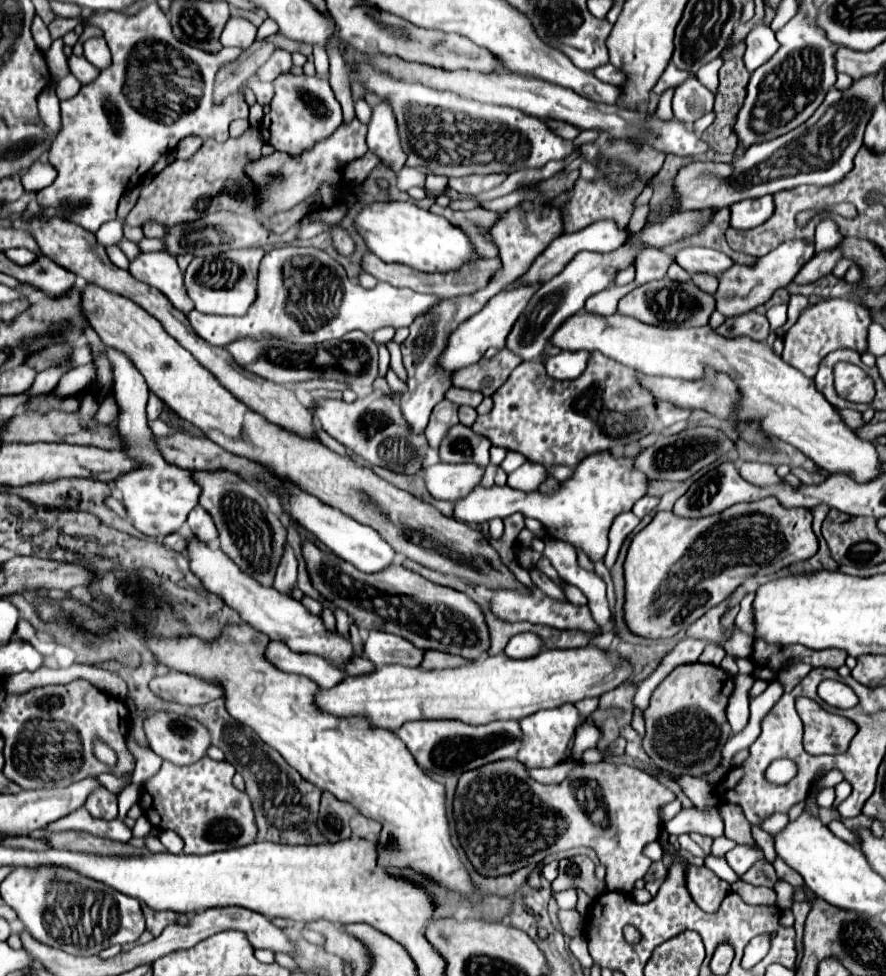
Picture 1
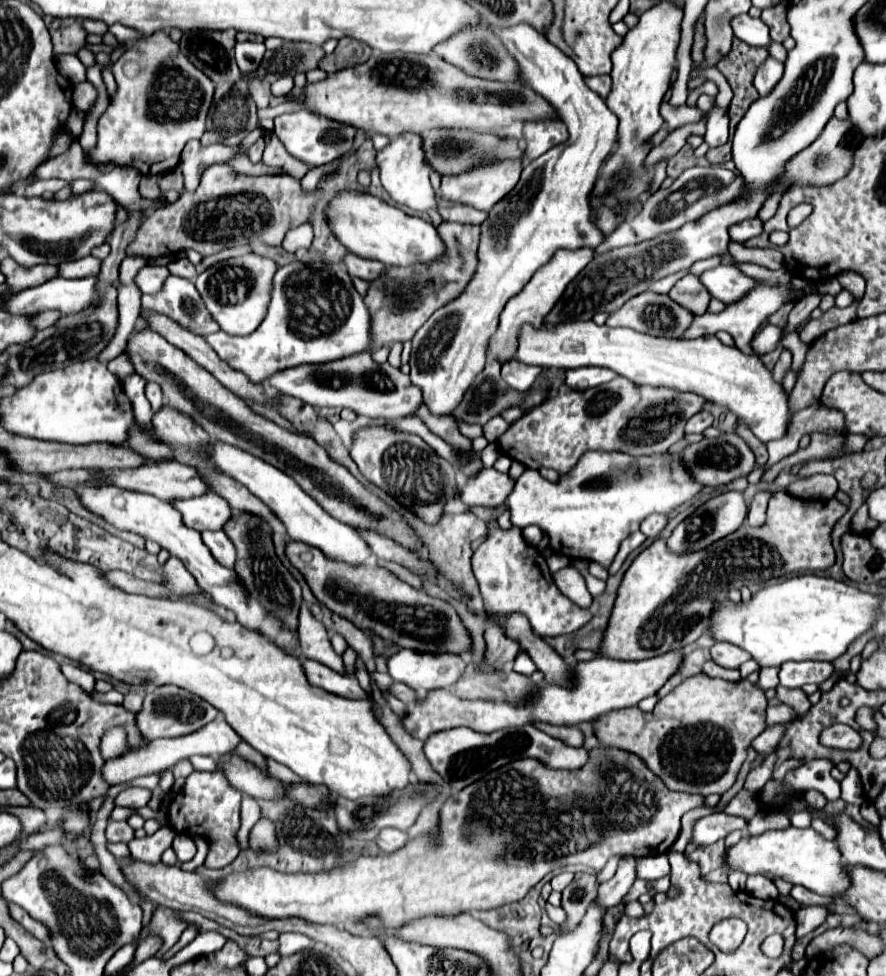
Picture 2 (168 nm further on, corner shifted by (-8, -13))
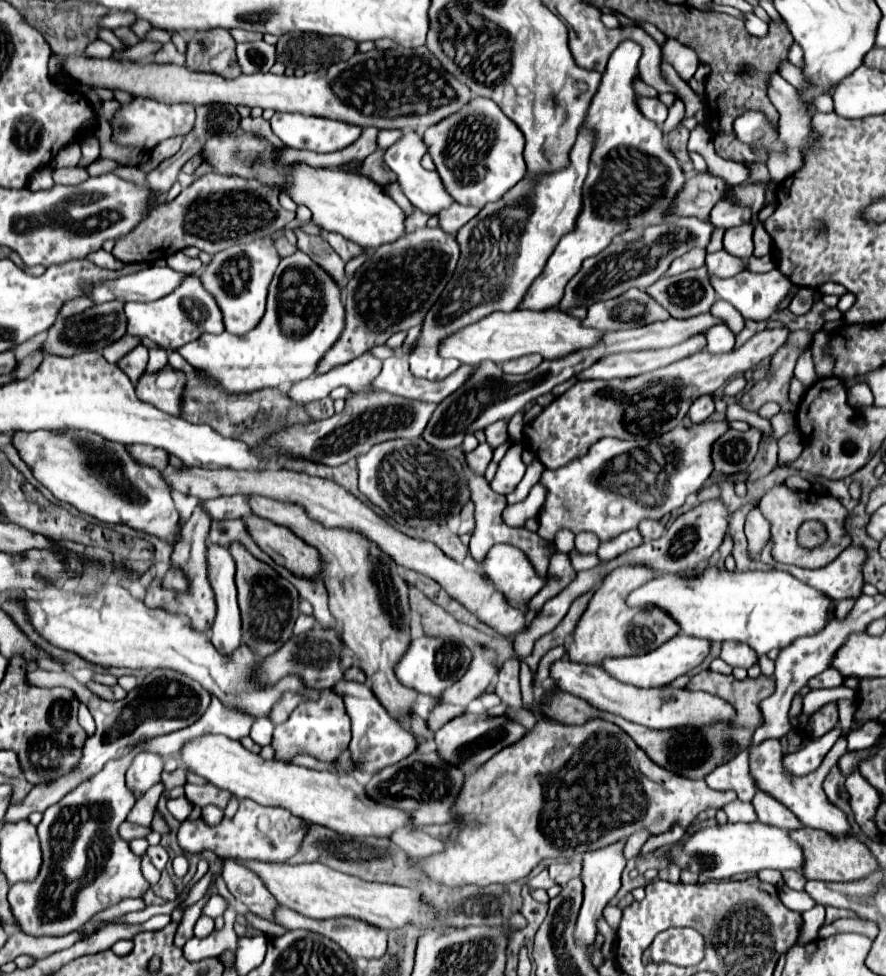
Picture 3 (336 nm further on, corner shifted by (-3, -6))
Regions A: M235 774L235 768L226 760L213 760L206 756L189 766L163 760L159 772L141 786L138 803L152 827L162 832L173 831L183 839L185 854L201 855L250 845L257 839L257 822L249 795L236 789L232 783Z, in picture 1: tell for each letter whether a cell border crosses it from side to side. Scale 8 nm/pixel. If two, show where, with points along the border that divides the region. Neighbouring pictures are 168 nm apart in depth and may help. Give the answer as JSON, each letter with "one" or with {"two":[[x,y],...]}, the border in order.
{"A":"one"}

